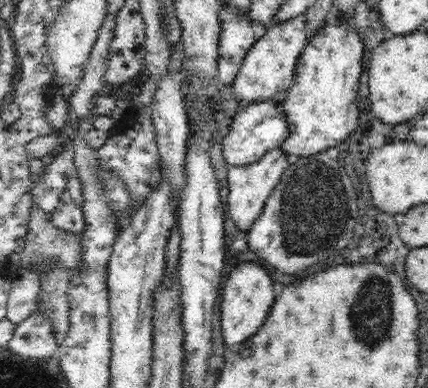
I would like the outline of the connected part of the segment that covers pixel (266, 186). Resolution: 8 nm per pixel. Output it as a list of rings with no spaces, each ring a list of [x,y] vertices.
[[[282,146],[273,148],[266,152],[257,163],[244,166],[230,166],[227,172],[228,186],[228,213],[230,220],[234,221],[234,227],[248,232],[253,227],[254,221],[261,215],[262,208],[270,193],[280,182],[280,177],[284,174],[286,167],[290,163],[290,158]]]

